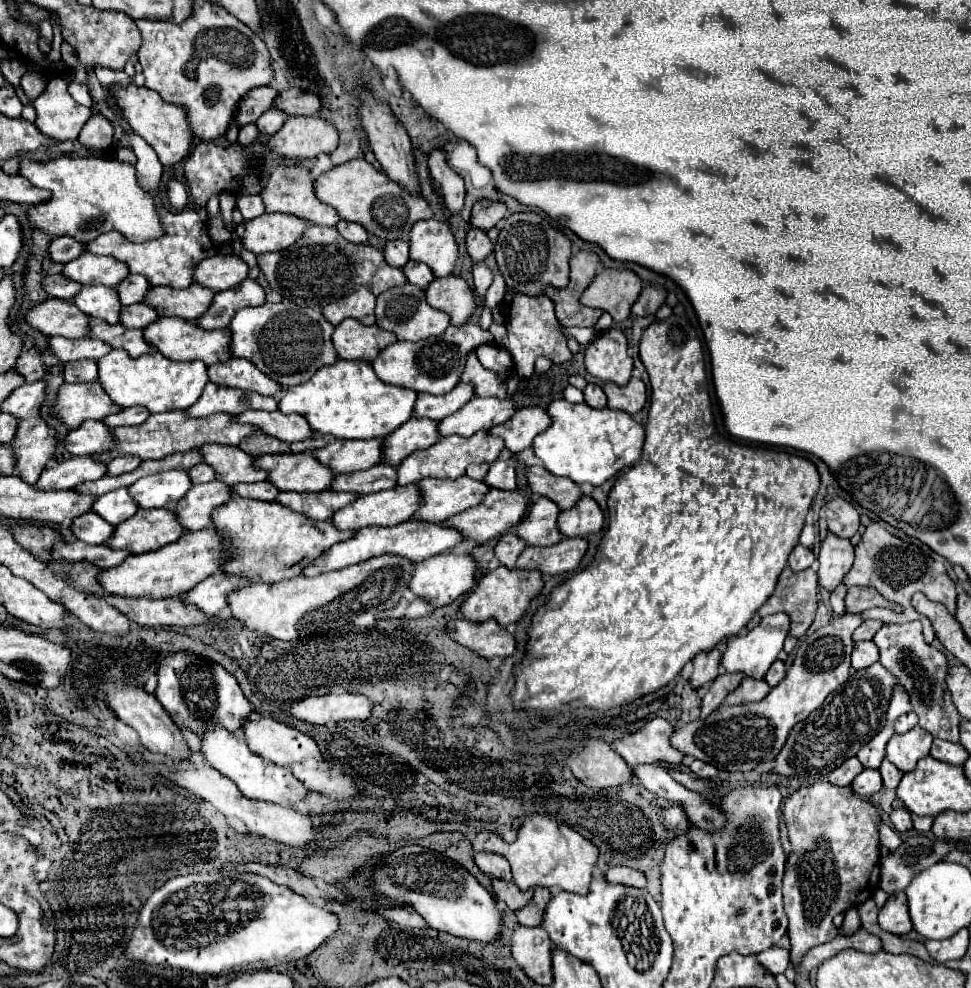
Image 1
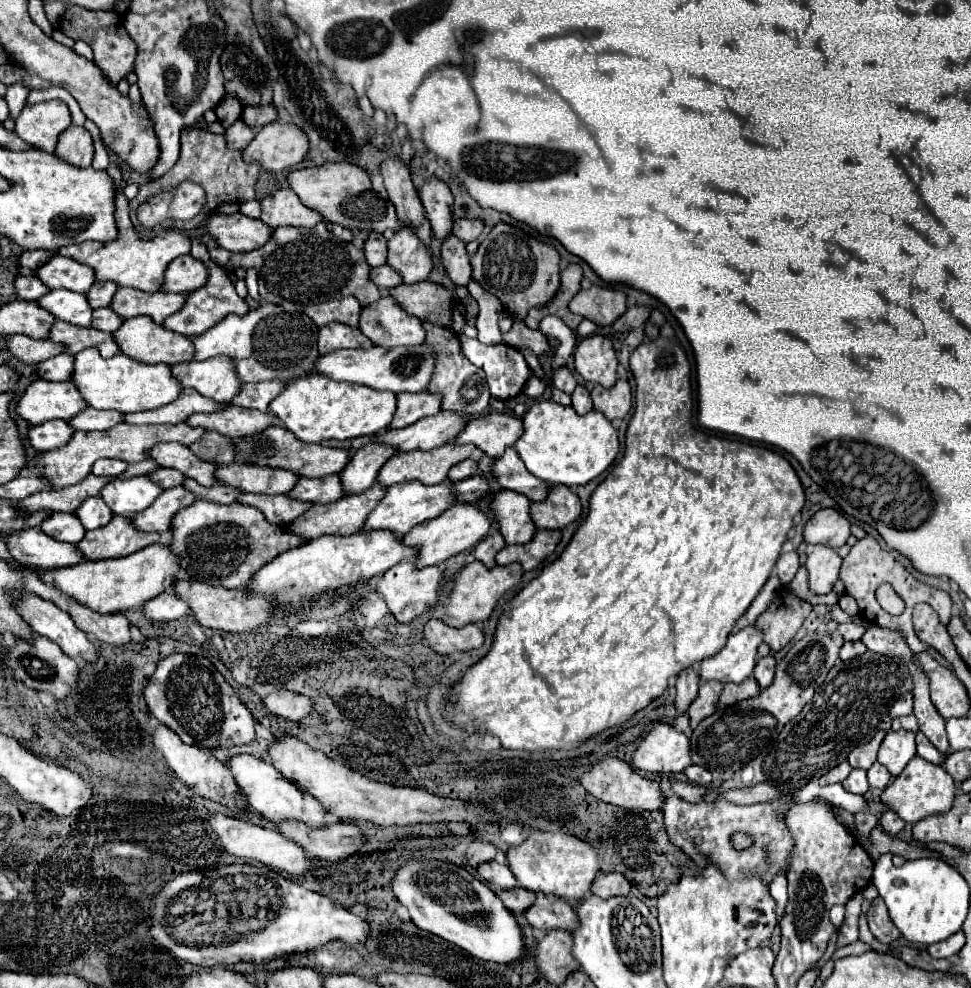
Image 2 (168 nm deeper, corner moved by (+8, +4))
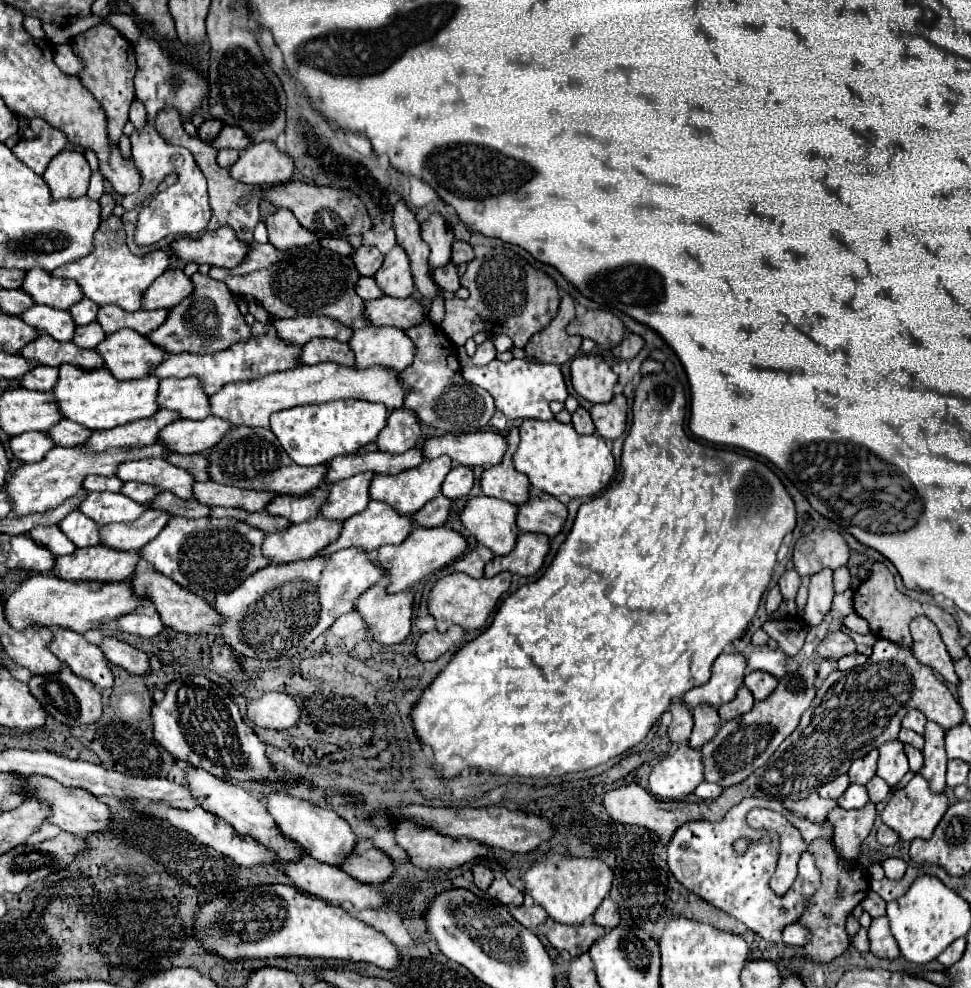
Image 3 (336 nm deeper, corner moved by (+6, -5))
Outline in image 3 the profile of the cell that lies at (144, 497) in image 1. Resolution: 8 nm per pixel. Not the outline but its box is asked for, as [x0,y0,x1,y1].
[78,492,146,524]

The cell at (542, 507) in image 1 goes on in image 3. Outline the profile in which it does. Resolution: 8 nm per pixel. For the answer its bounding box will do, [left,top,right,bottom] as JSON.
[460,498,520,556]

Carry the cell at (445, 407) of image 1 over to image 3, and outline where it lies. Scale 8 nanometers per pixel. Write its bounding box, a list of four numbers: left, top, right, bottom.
[378,410,420,454]

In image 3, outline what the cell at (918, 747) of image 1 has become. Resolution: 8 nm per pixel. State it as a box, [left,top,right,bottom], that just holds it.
[878,742,908,786]

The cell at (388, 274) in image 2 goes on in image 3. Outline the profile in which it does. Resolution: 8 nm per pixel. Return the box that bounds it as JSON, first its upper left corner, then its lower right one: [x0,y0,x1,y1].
[356,278,384,302]

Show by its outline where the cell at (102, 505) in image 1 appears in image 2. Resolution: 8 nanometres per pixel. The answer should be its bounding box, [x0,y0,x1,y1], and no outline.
[76,495,112,531]

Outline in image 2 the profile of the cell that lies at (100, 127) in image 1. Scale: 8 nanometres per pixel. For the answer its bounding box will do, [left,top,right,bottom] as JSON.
[54,125,94,167]

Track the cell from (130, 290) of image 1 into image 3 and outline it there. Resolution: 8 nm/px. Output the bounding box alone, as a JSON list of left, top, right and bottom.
[68,298,98,326]

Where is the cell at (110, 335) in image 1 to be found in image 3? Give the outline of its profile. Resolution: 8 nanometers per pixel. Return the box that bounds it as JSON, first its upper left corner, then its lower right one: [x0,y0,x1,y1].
[18,334,102,370]

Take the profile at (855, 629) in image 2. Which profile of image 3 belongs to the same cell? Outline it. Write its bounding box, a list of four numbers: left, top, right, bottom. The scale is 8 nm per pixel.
[814,632,856,660]

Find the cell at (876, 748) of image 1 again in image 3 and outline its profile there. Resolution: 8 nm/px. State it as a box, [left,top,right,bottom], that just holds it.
[848,750,878,784]

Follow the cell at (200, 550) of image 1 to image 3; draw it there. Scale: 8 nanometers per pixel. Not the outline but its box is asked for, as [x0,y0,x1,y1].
[4,574,142,634]

